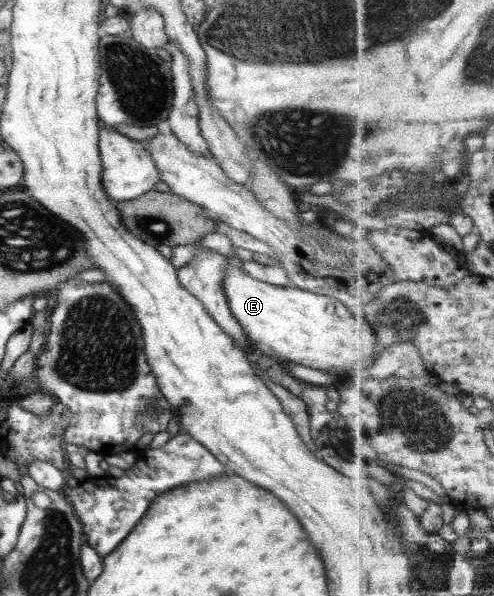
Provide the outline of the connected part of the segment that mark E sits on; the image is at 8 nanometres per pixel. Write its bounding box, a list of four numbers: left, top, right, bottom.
[220,257,379,371]

